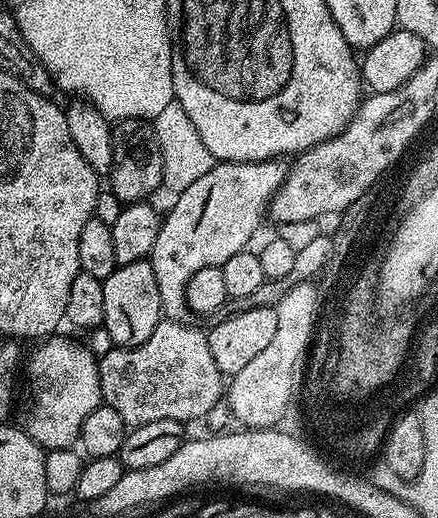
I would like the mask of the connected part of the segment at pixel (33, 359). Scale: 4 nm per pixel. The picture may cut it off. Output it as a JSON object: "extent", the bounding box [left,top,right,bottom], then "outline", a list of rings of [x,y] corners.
{"extent":[20,334,102,450],"outline":[[[55,334],[31,347],[35,348],[25,357],[24,379],[20,384],[20,427],[43,450],[75,447],[80,426],[84,426],[88,414],[102,403],[98,360],[94,353],[85,343],[77,344],[62,335]]]}

